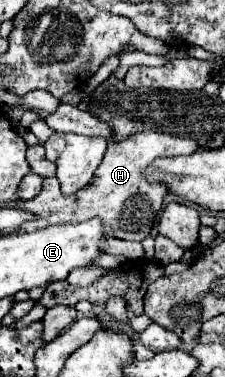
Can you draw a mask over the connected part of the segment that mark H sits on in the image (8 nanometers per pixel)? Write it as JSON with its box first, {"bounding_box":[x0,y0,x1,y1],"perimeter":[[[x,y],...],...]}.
{"bounding_box":[17,131,199,241],"perimeter":[[[141,131],[133,137],[109,143],[107,153],[97,167],[89,185],[73,193],[73,197],[63,197],[59,189],[59,181],[55,177],[45,179],[43,191],[31,201],[19,201],[17,205],[25,205],[37,213],[37,221],[29,221],[21,227],[21,231],[41,229],[45,225],[65,225],[65,223],[81,223],[93,217],[101,217],[105,221],[105,235],[115,239],[129,239],[129,241],[143,241],[161,211],[163,197],[167,195],[167,185],[161,181],[147,181],[147,167],[159,157],[173,157],[173,155],[191,155],[199,151],[199,143],[185,137],[173,137],[167,133],[155,131]]]}

